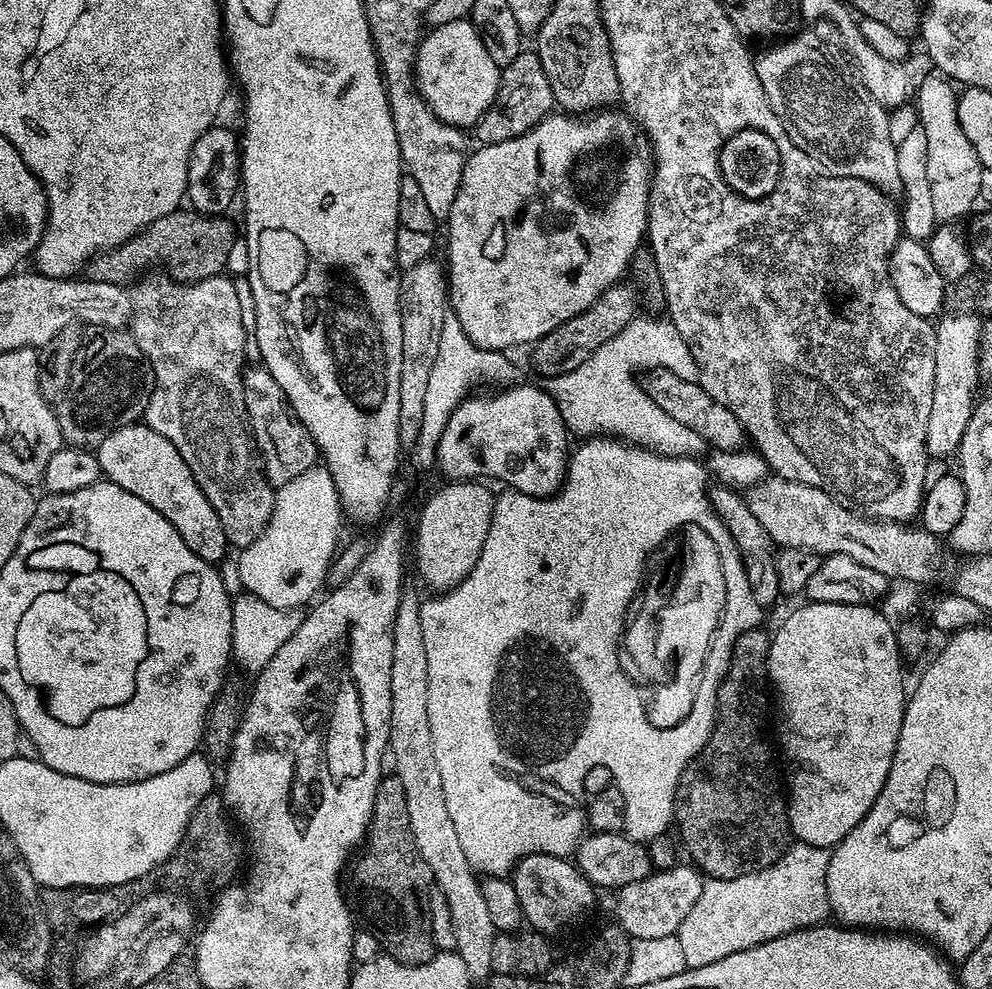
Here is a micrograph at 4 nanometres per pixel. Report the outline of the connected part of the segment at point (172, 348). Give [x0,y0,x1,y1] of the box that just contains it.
[130,274,276,550]

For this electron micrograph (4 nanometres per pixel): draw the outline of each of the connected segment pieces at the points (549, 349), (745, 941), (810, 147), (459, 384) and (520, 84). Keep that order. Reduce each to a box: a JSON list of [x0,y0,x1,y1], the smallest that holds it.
[[531,283,641,378],[679,842,831,968],[754,32,902,194],[426,326,516,410],[474,50,554,144]]

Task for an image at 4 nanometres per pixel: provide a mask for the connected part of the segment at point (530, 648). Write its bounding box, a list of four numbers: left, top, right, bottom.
[420,490,716,877]

